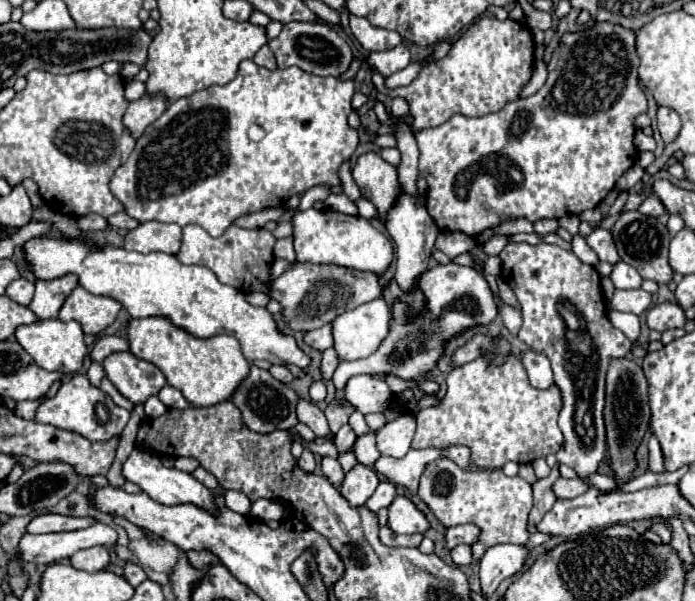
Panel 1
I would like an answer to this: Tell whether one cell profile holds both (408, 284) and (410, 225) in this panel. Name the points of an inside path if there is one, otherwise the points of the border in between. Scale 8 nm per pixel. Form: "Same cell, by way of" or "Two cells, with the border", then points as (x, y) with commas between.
Same cell, by way of (408, 238)

